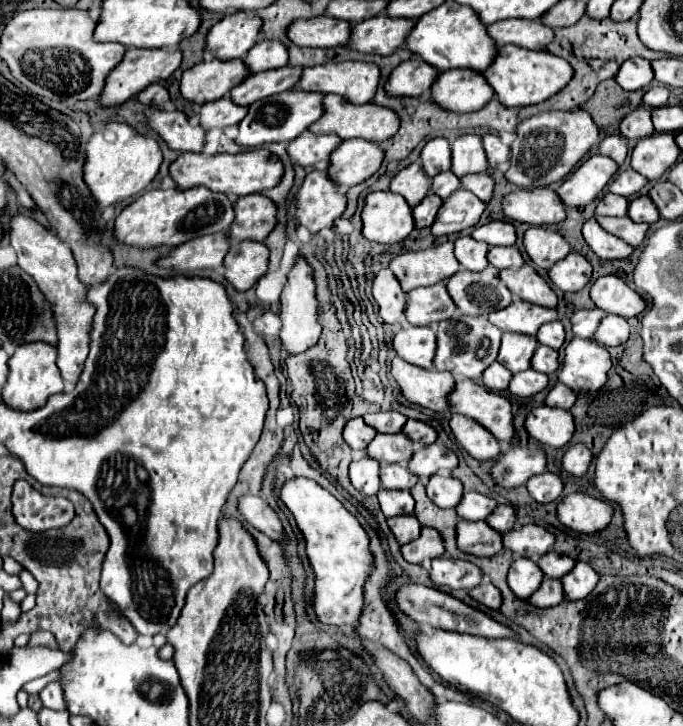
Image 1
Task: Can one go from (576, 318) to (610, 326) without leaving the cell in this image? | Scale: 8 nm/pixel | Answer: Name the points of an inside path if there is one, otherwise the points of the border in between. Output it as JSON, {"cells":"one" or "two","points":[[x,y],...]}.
{"cells":"two","points":[[594,338],[595,331],[597,330],[597,327],[599,327],[599,323],[601,323],[603,317],[605,317],[606,314]]}

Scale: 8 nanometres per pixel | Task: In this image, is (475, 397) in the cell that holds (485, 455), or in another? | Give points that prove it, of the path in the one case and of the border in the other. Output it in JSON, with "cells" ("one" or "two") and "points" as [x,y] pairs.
{"cells":"two","points":[[452,414],[466,415],[474,419],[479,425],[486,427],[487,431],[490,431],[492,436],[495,436],[504,446]]}

